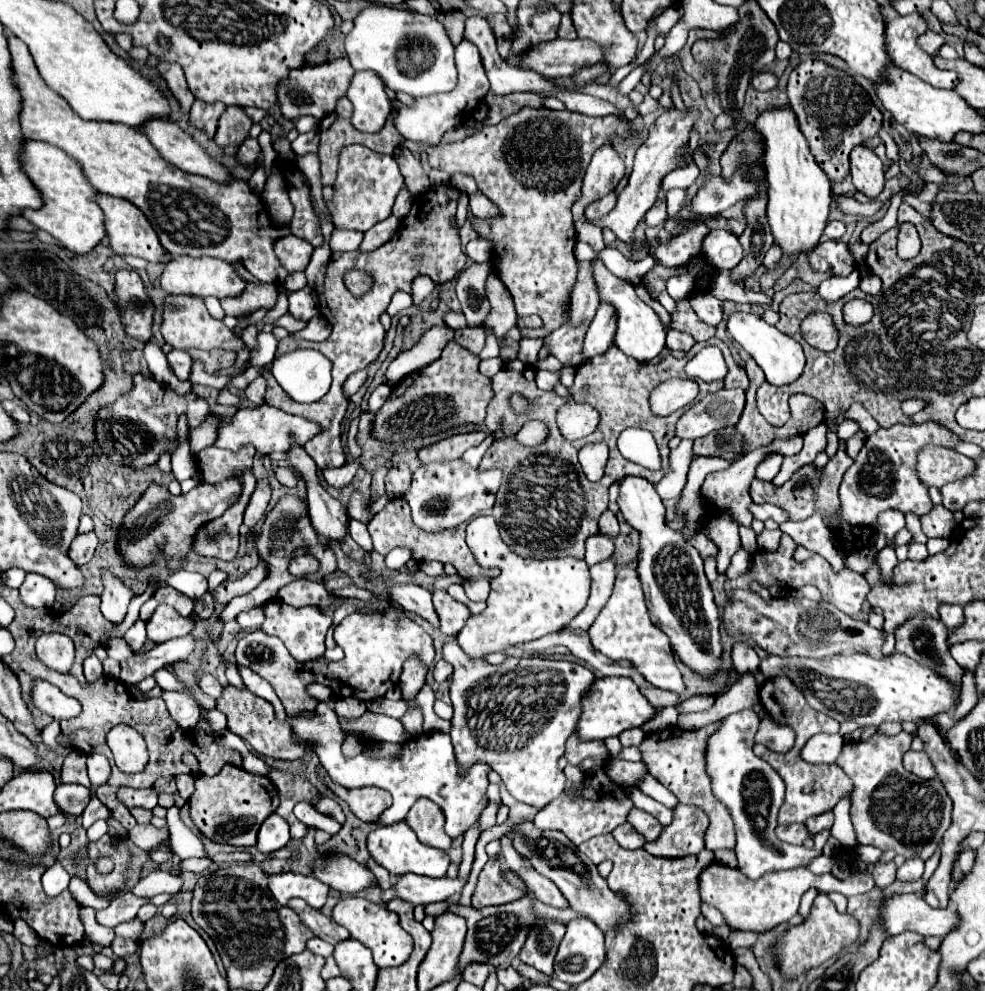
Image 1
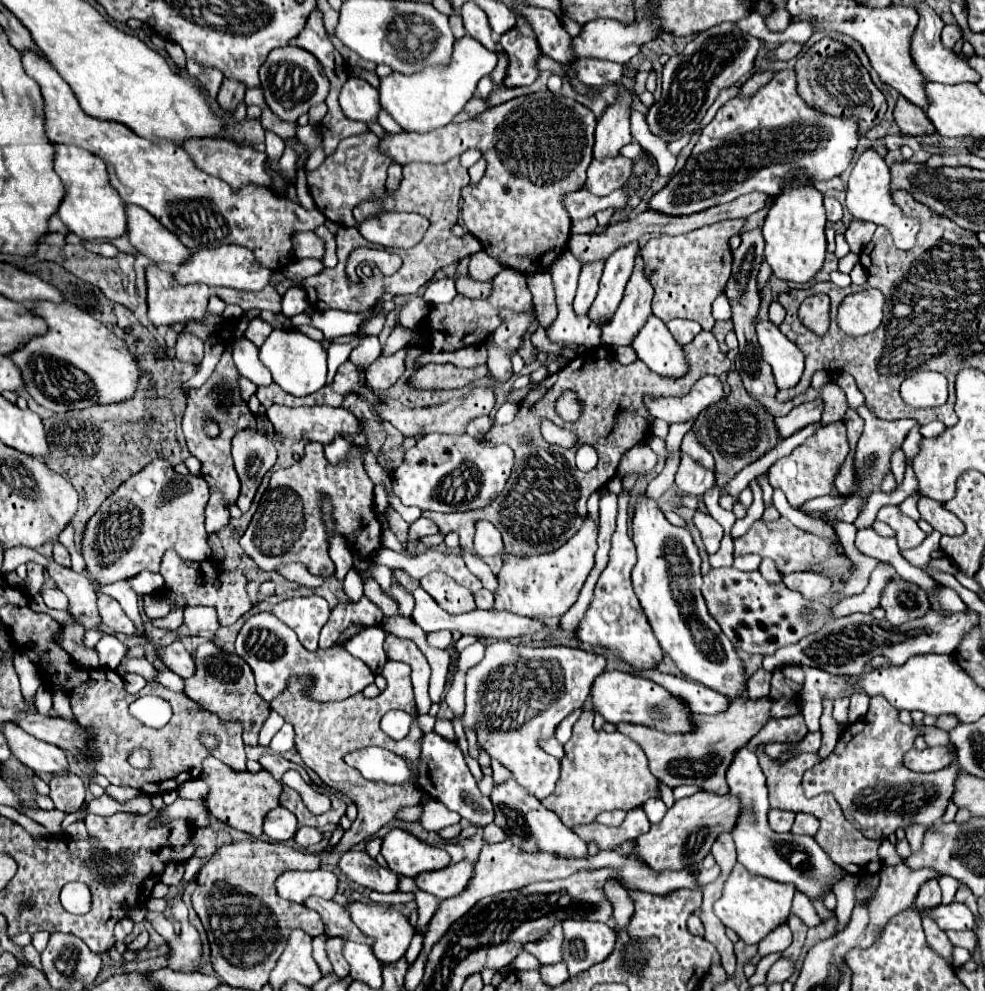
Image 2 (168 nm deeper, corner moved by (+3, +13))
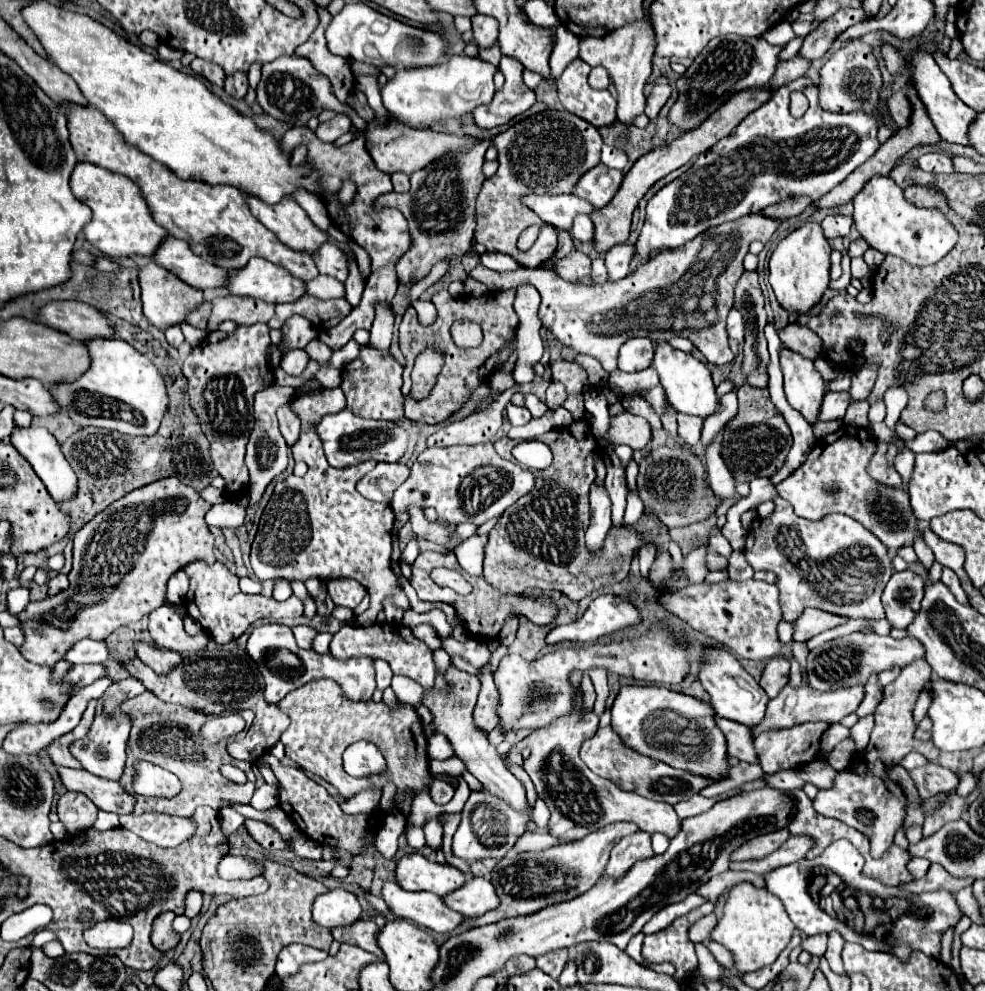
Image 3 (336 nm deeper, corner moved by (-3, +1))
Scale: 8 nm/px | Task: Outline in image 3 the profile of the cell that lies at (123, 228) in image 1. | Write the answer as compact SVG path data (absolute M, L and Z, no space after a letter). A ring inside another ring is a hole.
M168 237L154 255L154 261L164 269L176 273L194 289L220 289L228 281L228 271L198 257L182 239Z

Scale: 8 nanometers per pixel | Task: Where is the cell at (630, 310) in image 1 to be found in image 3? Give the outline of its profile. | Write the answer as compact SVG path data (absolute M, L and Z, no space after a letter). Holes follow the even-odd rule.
M664 343L664 345L656 347L652 367L658 371L660 383L666 391L666 397L676 411L686 413L686 415L696 415L700 419L708 419L710 415L720 411L722 405L720 405L718 395L716 395L716 387L712 383L708 367L704 363L700 363L698 359L694 359L690 353L676 351L668 343Z

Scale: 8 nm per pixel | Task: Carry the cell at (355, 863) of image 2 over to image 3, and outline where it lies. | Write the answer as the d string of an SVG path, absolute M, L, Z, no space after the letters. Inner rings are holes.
M386 881L382 897L392 913L436 933L456 931L464 923L464 915L446 907L444 899L434 893L408 893L398 883Z

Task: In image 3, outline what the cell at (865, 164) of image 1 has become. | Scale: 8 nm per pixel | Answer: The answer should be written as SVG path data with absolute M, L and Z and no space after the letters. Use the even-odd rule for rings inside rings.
M874 177L864 185L864 191L860 191L860 195L856 195L854 199L854 225L860 233L860 237L876 251L884 253L884 255L896 255L902 257L904 261L912 263L912 265L932 265L936 261L940 261L944 255L948 255L948 251L956 245L958 241L958 231L954 229L954 225L946 219L946 215L940 209L928 209L928 207L916 207L914 203L910 203L904 197L904 191L900 187L896 187L896 183L892 183L892 179L888 177Z

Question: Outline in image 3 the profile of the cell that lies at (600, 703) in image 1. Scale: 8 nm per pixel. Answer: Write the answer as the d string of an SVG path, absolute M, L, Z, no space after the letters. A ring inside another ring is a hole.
M622 687L612 705L612 729L620 735L622 743L636 753L648 755L670 767L712 781L722 781L730 773L732 765L728 763L726 737L714 721L714 709L690 695L666 687Z

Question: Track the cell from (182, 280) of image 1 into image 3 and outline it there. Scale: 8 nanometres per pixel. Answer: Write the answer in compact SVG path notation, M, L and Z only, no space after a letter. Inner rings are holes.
M250 259L244 269L230 271L224 287L232 295L256 297L268 303L294 303L306 295L306 283L288 275L284 267L268 263L266 259Z

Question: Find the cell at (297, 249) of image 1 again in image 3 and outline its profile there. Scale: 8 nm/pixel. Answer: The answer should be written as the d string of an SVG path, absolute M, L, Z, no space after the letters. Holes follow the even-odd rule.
M334 241L324 243L316 251L314 263L316 263L316 267L318 267L318 271L322 275L332 275L332 277L336 277L342 283L348 277L348 255Z

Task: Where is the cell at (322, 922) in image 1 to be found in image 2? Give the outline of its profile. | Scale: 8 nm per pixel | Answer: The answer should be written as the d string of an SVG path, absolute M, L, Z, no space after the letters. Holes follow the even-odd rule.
M308 897L304 905L320 913L324 921L324 933L328 937L342 937L342 939L350 939L356 943L370 943L370 939L366 939L366 935L362 935L362 931L352 923L350 915L346 915L342 905L334 901L318 899L318 897Z

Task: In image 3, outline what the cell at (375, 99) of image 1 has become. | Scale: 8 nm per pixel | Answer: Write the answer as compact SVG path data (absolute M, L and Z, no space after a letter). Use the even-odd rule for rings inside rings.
M336 115L334 119L326 121L326 123L320 123L316 127L316 137L324 143L334 143L340 135L344 135L346 131L350 129L350 119L346 115Z

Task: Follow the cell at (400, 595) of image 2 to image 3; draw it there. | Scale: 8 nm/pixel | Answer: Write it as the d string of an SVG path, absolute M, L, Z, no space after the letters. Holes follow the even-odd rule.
M340 387L334 389L318 389L310 393L296 393L290 401L292 413L302 421L302 433L300 441L292 447L294 459L302 459L308 465L308 471L304 477L286 477L276 483L274 493L260 517L260 527L256 533L256 539L252 543L252 569L254 575L260 581L266 579L300 579L306 581L310 577L318 579L338 579L338 577L350 577L356 579L366 587L370 595L370 605L366 611L356 617L357 623L367 627L376 621L378 611L382 611L382 601L384 597L392 595L394 601L408 609L408 599L402 589L396 589L396 577L394 571L390 569L390 553L392 553L392 525L394 525L394 511L388 503L374 503L368 499L362 499L362 495L356 491L356 483L376 467L376 461L344 467L344 469L334 469L328 465L322 449L322 441L316 433L316 425L322 421L324 415L342 411L346 407L346 397Z

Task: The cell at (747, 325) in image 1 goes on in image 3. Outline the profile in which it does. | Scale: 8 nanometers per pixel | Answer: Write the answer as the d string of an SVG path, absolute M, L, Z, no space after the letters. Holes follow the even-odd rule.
M790 349L780 351L780 365L784 373L784 391L790 407L802 413L802 417L814 425L818 421L820 405L826 395L822 375L814 369L814 363Z

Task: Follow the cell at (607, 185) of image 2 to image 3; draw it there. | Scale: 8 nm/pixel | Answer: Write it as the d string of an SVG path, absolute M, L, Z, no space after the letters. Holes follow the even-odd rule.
M600 163L598 167L592 167L590 171L586 171L576 181L576 187L572 189L572 195L592 203L596 209L602 209L616 195L622 179L624 179L622 171L610 169L610 167Z

